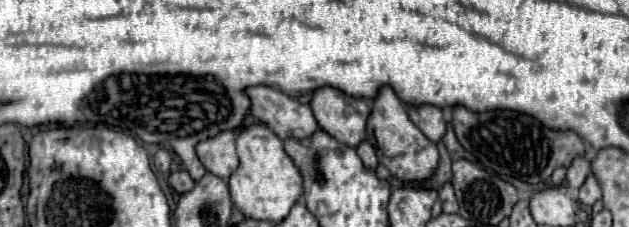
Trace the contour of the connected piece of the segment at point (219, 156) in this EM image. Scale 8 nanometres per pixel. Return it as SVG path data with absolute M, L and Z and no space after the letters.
M223 130L213 138L201 140L195 146L195 152L201 160L201 164L215 176L227 180L233 170L239 166L237 154L235 154L235 132Z

